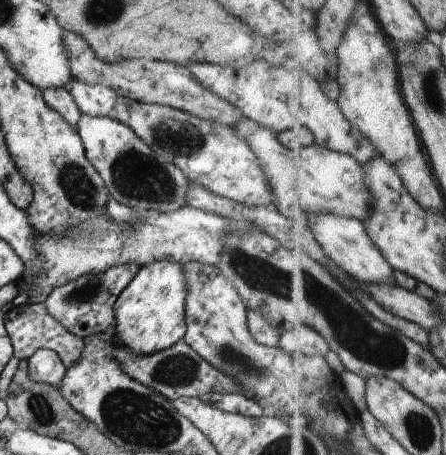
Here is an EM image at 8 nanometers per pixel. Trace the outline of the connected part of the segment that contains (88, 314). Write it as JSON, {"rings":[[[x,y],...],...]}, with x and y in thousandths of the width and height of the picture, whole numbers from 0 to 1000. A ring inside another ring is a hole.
{"rings":[[[283,578],[249,587],[229,600],[186,604],[110,644],[99,662],[101,673],[110,690],[170,741],[191,745],[206,734],[247,734],[258,719],[256,666],[300,607],[309,604],[314,589],[305,580]]]}

